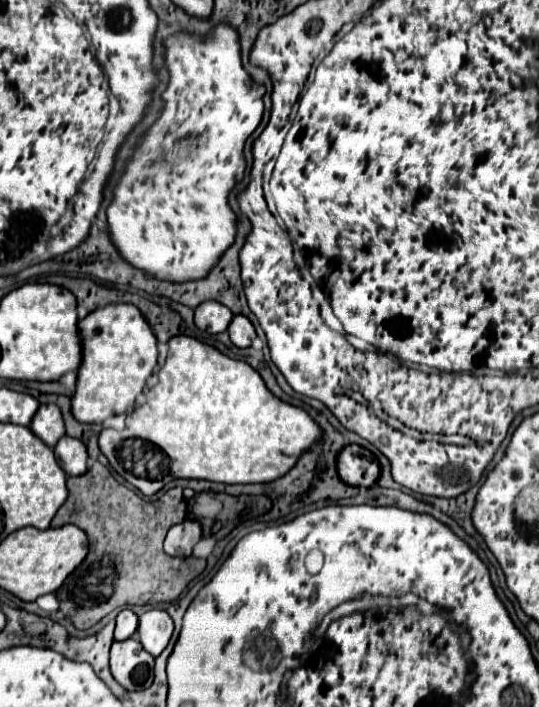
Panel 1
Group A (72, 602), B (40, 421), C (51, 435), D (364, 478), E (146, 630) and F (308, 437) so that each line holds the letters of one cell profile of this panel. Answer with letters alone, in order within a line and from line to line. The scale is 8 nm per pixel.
A
B C
D
E
F

